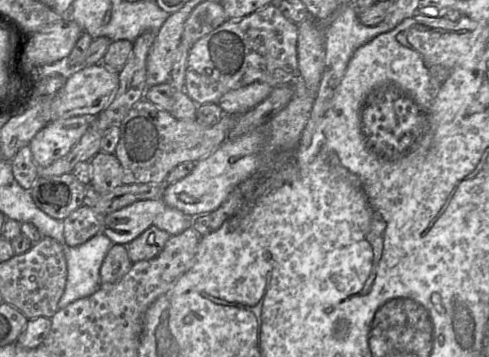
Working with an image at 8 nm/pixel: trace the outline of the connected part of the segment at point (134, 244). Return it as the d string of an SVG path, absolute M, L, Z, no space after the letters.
M155 226L149 227L126 246L131 262L157 257L170 236L166 231Z

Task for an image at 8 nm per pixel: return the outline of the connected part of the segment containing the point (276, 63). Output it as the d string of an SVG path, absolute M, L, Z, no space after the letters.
M270 3L241 19L227 19L215 30L196 41L189 48L184 90L197 105L216 103L230 90L254 82L263 82L275 88L291 85L299 78L297 59L298 26L284 17L278 8Z

